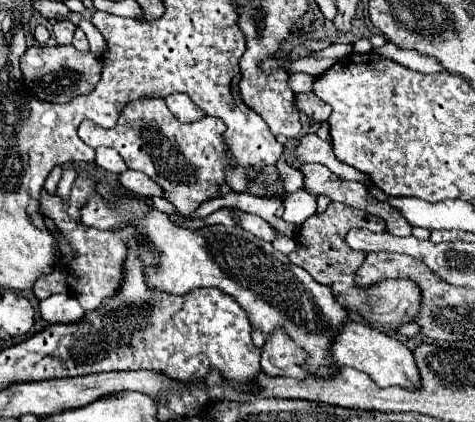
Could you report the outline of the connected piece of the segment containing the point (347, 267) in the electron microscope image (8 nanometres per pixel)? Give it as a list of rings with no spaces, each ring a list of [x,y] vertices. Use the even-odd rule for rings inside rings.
[[[330,203],[324,215],[312,215],[300,227],[296,235],[296,249],[290,253],[290,261],[306,269],[318,283],[330,285],[338,303],[346,307],[350,313],[360,315],[366,323],[370,323],[376,329],[384,329],[386,333],[398,333],[402,325],[412,323],[420,315],[422,291],[418,291],[418,285],[412,279],[382,279],[382,283],[374,283],[374,287],[358,287],[354,283],[354,275],[362,265],[366,253],[354,251],[344,241],[346,233],[354,227],[384,231],[386,223],[380,217],[368,215],[344,203]]]

